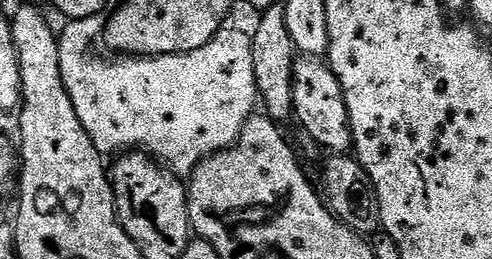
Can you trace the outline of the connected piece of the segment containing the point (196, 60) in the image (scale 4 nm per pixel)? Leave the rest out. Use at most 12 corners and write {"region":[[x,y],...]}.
{"region":[[103,16],[59,30],[101,155],[184,179],[258,105],[252,38],[99,61]]}

